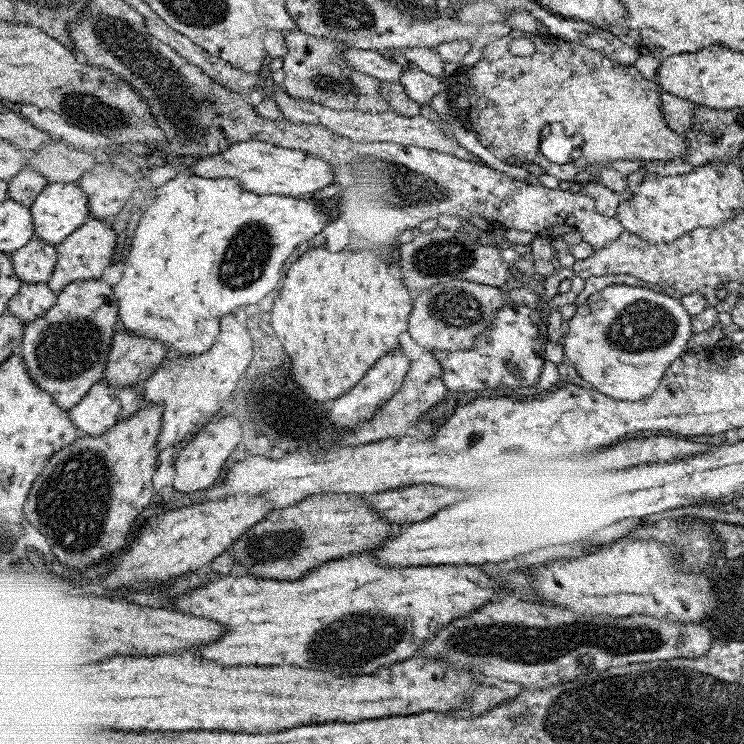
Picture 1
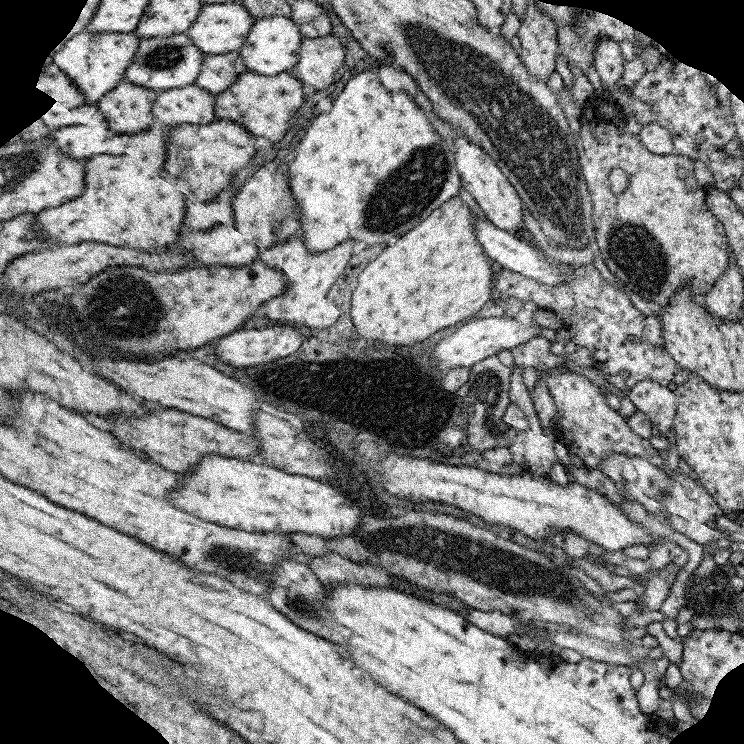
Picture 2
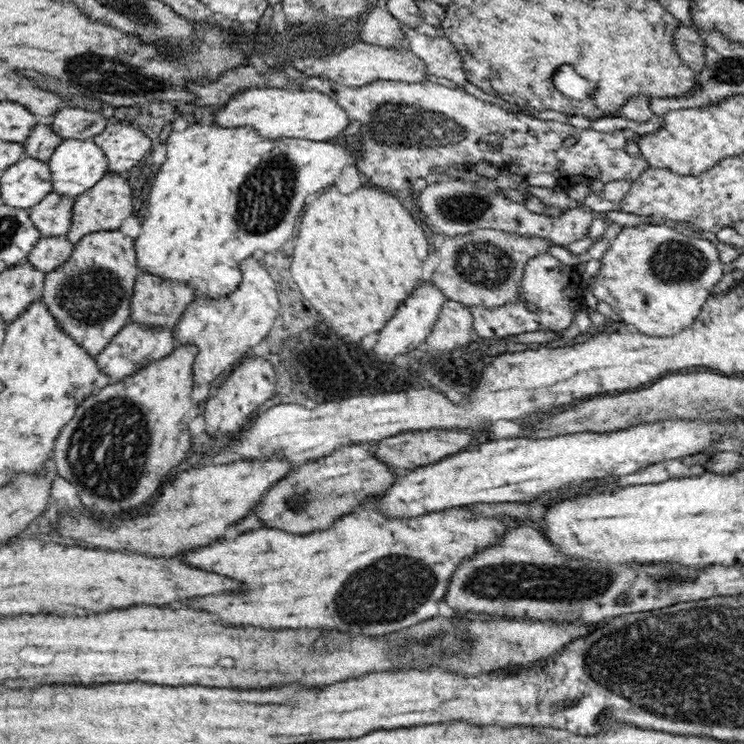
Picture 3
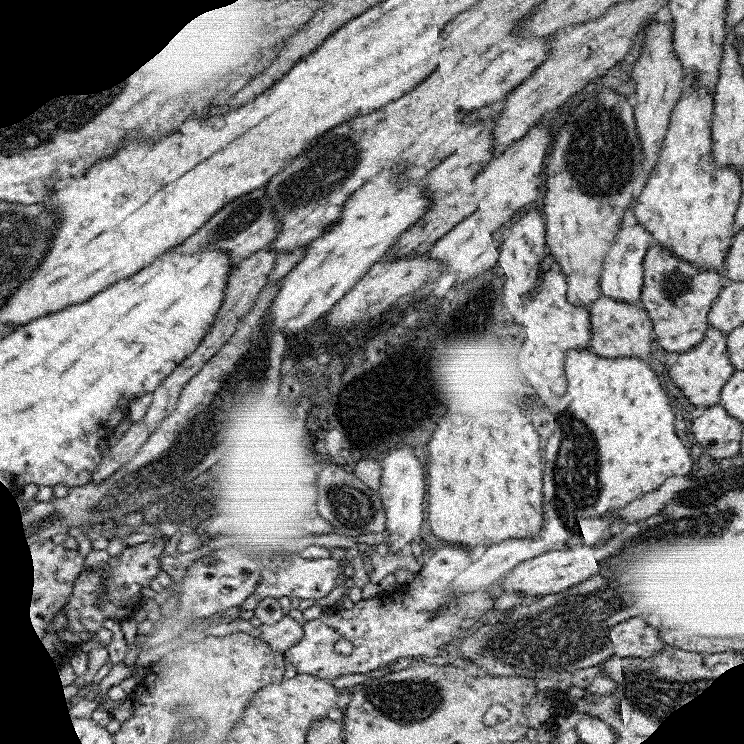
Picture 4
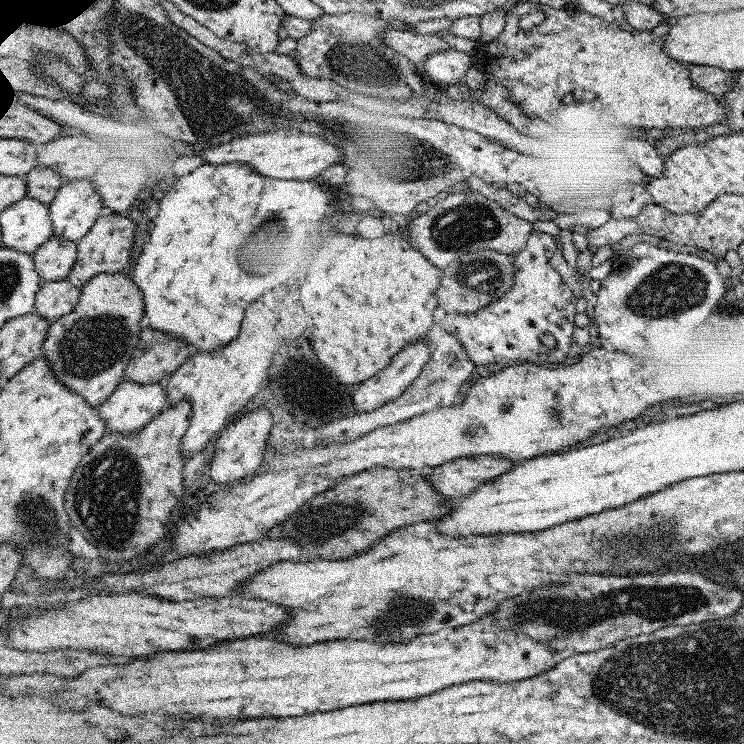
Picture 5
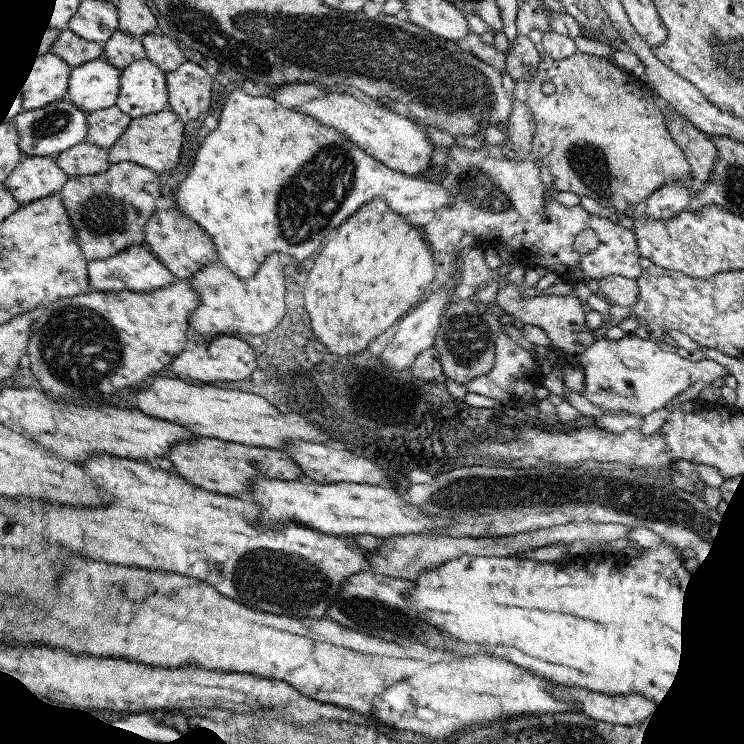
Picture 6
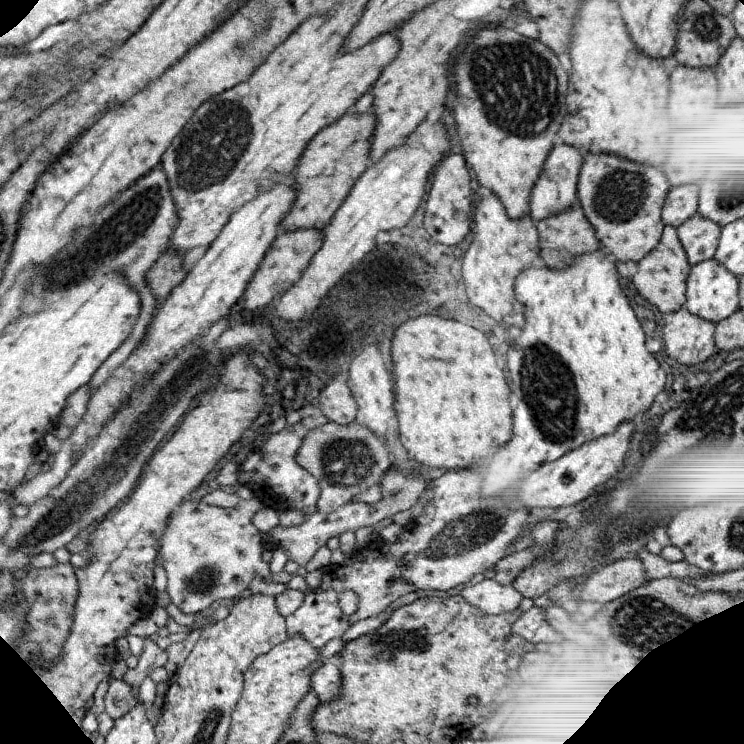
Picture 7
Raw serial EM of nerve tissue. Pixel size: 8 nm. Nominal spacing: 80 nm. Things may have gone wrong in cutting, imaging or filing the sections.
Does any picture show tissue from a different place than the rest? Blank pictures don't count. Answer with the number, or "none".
none

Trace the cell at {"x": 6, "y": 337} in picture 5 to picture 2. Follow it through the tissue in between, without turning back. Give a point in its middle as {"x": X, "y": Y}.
{"x": 128, "y": 109}

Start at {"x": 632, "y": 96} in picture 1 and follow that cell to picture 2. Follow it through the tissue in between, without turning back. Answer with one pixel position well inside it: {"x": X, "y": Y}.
{"x": 655, "y": 234}

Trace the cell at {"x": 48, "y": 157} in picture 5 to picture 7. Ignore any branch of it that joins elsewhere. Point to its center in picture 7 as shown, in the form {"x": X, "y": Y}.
{"x": 734, "y": 332}

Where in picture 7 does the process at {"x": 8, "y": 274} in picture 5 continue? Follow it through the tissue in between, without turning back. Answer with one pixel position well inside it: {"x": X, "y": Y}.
{"x": 724, "y": 189}

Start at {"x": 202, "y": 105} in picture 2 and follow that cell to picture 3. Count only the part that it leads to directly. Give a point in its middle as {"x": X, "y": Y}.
{"x": 51, "y": 253}

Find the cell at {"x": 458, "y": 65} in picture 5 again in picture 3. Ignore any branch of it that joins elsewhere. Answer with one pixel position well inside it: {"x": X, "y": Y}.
{"x": 401, "y": 3}

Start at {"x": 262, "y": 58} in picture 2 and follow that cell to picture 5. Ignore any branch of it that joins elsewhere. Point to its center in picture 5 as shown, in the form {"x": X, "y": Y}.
{"x": 78, "y": 206}

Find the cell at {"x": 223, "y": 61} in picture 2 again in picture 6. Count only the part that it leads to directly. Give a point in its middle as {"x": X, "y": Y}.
{"x": 108, "y": 126}

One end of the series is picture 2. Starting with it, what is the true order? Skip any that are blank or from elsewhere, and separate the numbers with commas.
2, 4, 6, 7, 3, 1, 5

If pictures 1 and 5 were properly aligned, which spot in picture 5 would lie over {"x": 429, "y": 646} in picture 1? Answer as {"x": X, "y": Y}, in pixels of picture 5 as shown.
{"x": 472, "y": 619}

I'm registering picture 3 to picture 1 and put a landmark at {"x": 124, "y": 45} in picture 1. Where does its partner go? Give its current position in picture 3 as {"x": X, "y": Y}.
{"x": 128, "y": 7}

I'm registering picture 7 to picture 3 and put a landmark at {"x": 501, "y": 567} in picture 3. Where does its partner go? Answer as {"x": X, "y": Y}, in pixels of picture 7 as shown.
{"x": 130, "y": 239}

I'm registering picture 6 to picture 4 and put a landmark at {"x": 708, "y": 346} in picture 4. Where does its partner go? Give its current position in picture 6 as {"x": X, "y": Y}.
{"x": 133, "y": 152}

